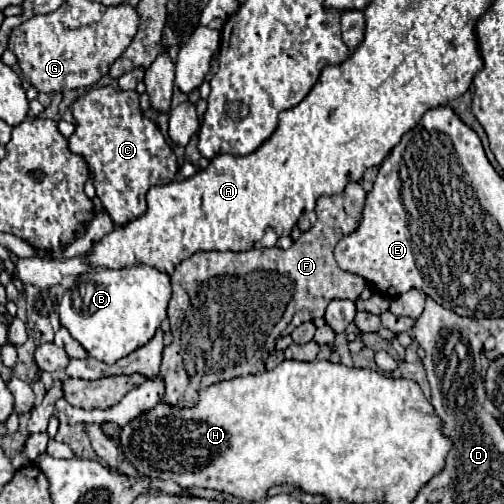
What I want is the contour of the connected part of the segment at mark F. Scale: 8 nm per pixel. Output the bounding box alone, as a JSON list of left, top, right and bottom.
[158,183,366,407]

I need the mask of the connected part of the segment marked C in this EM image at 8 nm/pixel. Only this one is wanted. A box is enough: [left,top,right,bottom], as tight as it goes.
[68,87,178,225]

